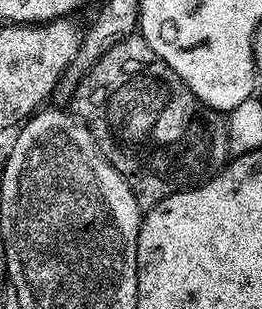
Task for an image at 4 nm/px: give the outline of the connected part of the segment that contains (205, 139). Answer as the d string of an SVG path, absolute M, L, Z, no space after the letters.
M132 34L126 36L121 42L114 44L100 58L99 63L84 74L73 95L70 97L69 103L71 103L69 105L70 111L87 125L91 136L95 140L95 143L99 145L99 149L102 150L106 160L127 179L129 186L133 190L133 194L137 198L140 209L150 210L157 208L162 200L169 198L173 194L188 192L190 188L198 188L199 185L214 179L216 174L222 168L226 168L229 163L231 147L229 146L229 134L227 133L227 116L224 113L218 112L216 108L210 108L208 104L200 104L199 99L189 90L189 86L185 86L183 79L144 42L142 35Z

